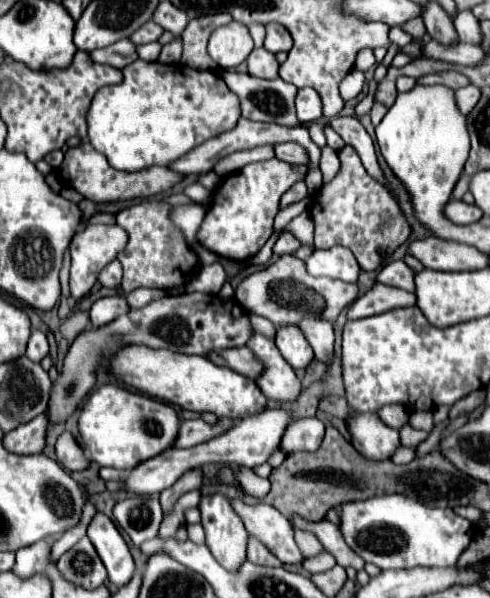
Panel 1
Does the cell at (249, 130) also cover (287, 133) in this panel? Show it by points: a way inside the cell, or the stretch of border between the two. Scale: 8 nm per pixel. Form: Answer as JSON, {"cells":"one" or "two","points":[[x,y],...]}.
{"cells":"one","points":[[261,139]]}

